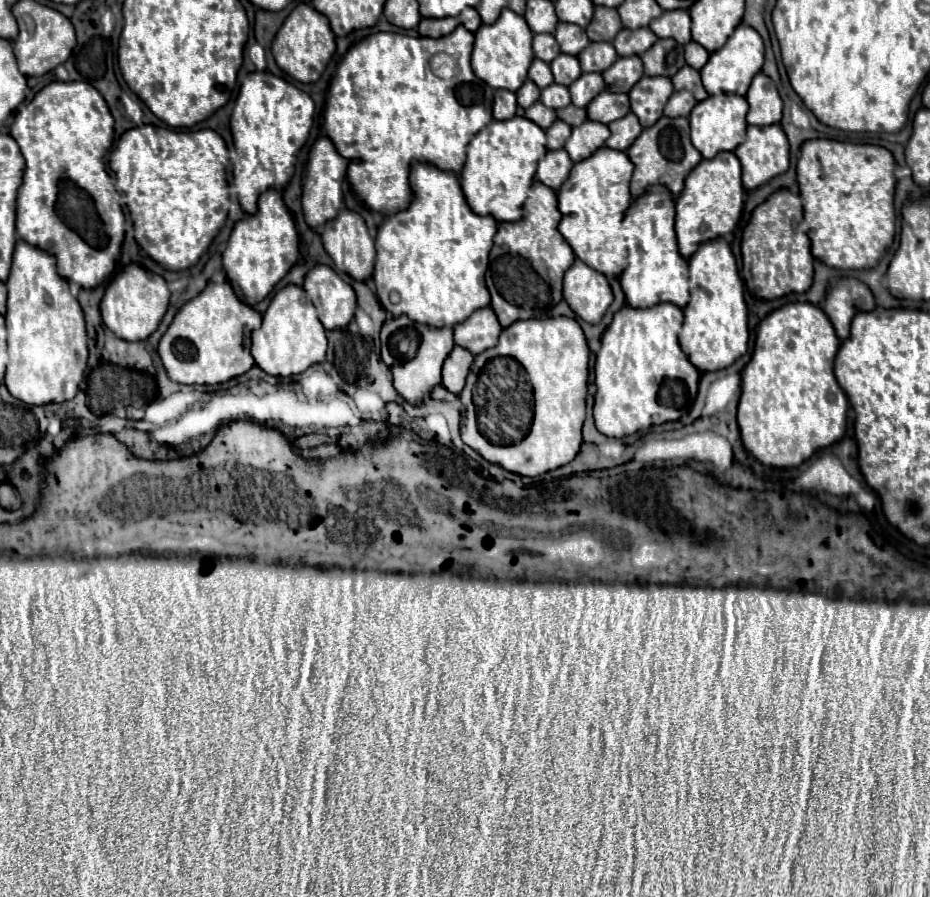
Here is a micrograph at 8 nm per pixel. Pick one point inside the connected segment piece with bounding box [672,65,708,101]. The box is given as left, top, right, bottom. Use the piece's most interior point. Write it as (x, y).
(689, 79)

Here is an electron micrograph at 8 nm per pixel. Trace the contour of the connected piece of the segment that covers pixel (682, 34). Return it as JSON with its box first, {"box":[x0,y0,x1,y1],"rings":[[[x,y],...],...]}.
{"box":[650,9,690,45],"rings":[[[684,9],[664,11],[658,19],[650,23],[650,29],[658,37],[670,37],[682,45],[690,41],[690,15]]]}

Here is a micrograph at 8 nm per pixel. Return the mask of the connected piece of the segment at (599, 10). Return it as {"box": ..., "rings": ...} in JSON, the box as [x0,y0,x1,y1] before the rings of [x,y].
{"box":[586,7,620,41],"rings":[[[596,7],[590,27],[586,27],[586,33],[590,41],[612,41],[620,29],[620,15],[614,7]]]}

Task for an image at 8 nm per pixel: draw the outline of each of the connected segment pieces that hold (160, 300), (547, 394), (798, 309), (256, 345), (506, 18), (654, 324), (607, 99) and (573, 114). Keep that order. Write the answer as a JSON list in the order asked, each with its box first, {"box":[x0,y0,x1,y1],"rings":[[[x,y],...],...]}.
[{"box":[100,263,170,341],"rings":[[[132,263],[122,273],[118,273],[112,279],[112,283],[106,287],[106,293],[100,303],[104,325],[116,337],[126,339],[126,341],[146,339],[162,321],[162,315],[168,309],[168,299],[170,299],[170,291],[168,291],[166,281],[160,275]]]},{"box":[460,317,590,477],"rings":[[[542,317],[516,321],[504,327],[494,355],[510,355],[518,359],[530,375],[534,391],[533,419],[530,435],[514,447],[494,447],[483,435],[478,435],[477,413],[474,405],[464,407],[460,423],[461,438],[468,447],[478,451],[486,461],[504,467],[510,473],[538,477],[568,465],[582,445],[582,423],[586,417],[588,361],[590,349],[582,327],[572,317]]]},{"box":[738,303,848,467],"rings":[[[788,303],[760,321],[752,359],[742,371],[742,397],[738,403],[738,425],[744,449],[760,463],[770,467],[798,467],[816,449],[828,447],[844,435],[848,399],[834,377],[838,345],[840,339],[830,319],[812,303]]]},{"box":[252,285,326,377],"rings":[[[286,285],[280,289],[268,305],[262,325],[252,331],[252,357],[260,369],[274,377],[296,375],[306,371],[310,365],[324,361],[326,345],[326,329],[318,319],[316,307],[298,285]]]},{"box":[471,9,534,91],"rings":[[[504,9],[496,23],[480,25],[480,29],[474,35],[476,35],[476,41],[471,54],[471,66],[474,73],[494,89],[516,91],[526,81],[528,67],[534,59],[534,51],[532,51],[534,35],[526,19],[510,9]]]},{"box":[594,303,704,437],"rings":[[[658,303],[648,309],[624,305],[614,313],[610,327],[602,335],[602,347],[594,365],[595,385],[598,387],[594,395],[594,421],[602,435],[624,437],[638,429],[680,419],[682,411],[672,407],[686,409],[690,397],[696,396],[704,375],[690,363],[678,343],[678,331],[682,325],[684,308],[676,307],[674,303]]]},{"box":[586,91,630,123],"rings":[[[602,91],[598,97],[594,97],[590,101],[586,111],[588,111],[588,119],[592,119],[592,121],[600,121],[600,123],[616,121],[630,111],[628,93]]]},{"box":[556,105,586,127],"rings":[[[568,105],[568,107],[558,109],[556,113],[558,113],[558,119],[566,121],[566,123],[568,123],[568,125],[572,125],[572,127],[576,127],[576,125],[580,125],[580,123],[584,123],[584,121],[586,121],[586,111],[584,111],[582,107]]]}]

